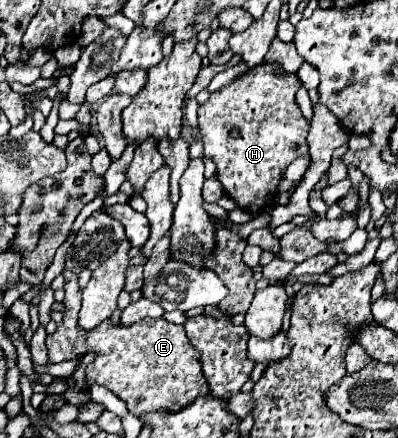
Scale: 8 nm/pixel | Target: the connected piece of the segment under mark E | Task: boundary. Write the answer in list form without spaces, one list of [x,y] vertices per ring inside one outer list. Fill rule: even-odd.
[[[64,270],[62,276],[64,276],[64,280],[66,280],[66,284],[64,284],[64,292],[66,292],[66,296],[64,296],[64,302],[62,302],[62,304],[64,304],[64,310],[62,310],[62,322],[60,322],[60,326],[56,328],[54,334],[48,334],[48,336],[46,336],[48,360],[50,360],[52,364],[64,362],[64,360],[82,358],[82,356],[86,356],[88,352],[94,352],[94,354],[96,354],[94,362],[90,362],[90,364],[86,366],[86,390],[90,390],[92,384],[100,384],[100,386],[108,388],[110,392],[114,392],[122,402],[126,402],[126,406],[128,406],[130,412],[138,412],[138,414],[140,414],[140,412],[158,412],[158,410],[160,410],[160,412],[178,412],[180,408],[184,408],[186,404],[190,404],[190,402],[186,402],[186,400],[196,400],[198,396],[208,394],[208,384],[206,384],[206,378],[204,378],[204,374],[202,374],[202,366],[200,366],[200,352],[194,350],[194,346],[190,344],[190,340],[188,340],[188,336],[186,336],[186,332],[184,332],[184,326],[170,324],[170,322],[166,322],[164,318],[142,318],[140,322],[130,324],[130,326],[124,326],[124,324],[112,324],[112,320],[106,320],[106,322],[102,322],[98,328],[82,330],[82,328],[78,328],[78,310],[80,310],[80,296],[82,296],[82,290],[78,288],[78,276],[76,276],[74,272],[68,272],[68,270]]]

